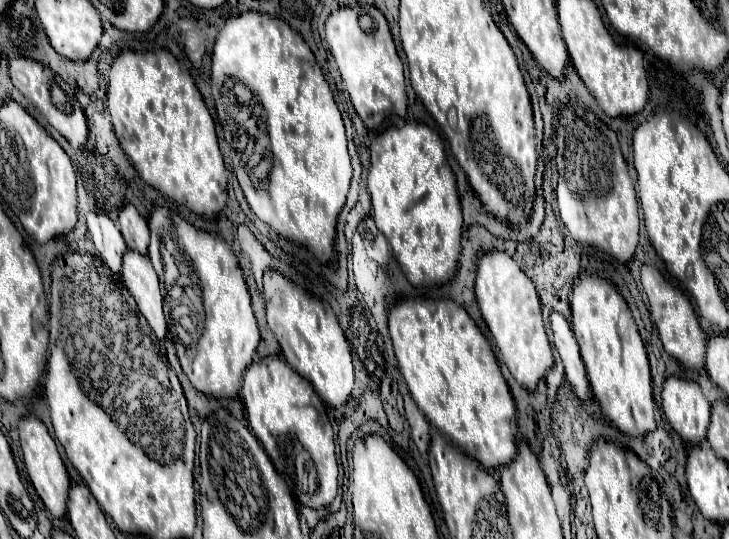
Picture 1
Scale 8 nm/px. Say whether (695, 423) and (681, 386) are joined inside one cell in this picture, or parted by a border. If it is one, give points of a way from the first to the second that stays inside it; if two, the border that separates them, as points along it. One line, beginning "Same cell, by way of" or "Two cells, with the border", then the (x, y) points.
Same cell, by way of (690, 406)

